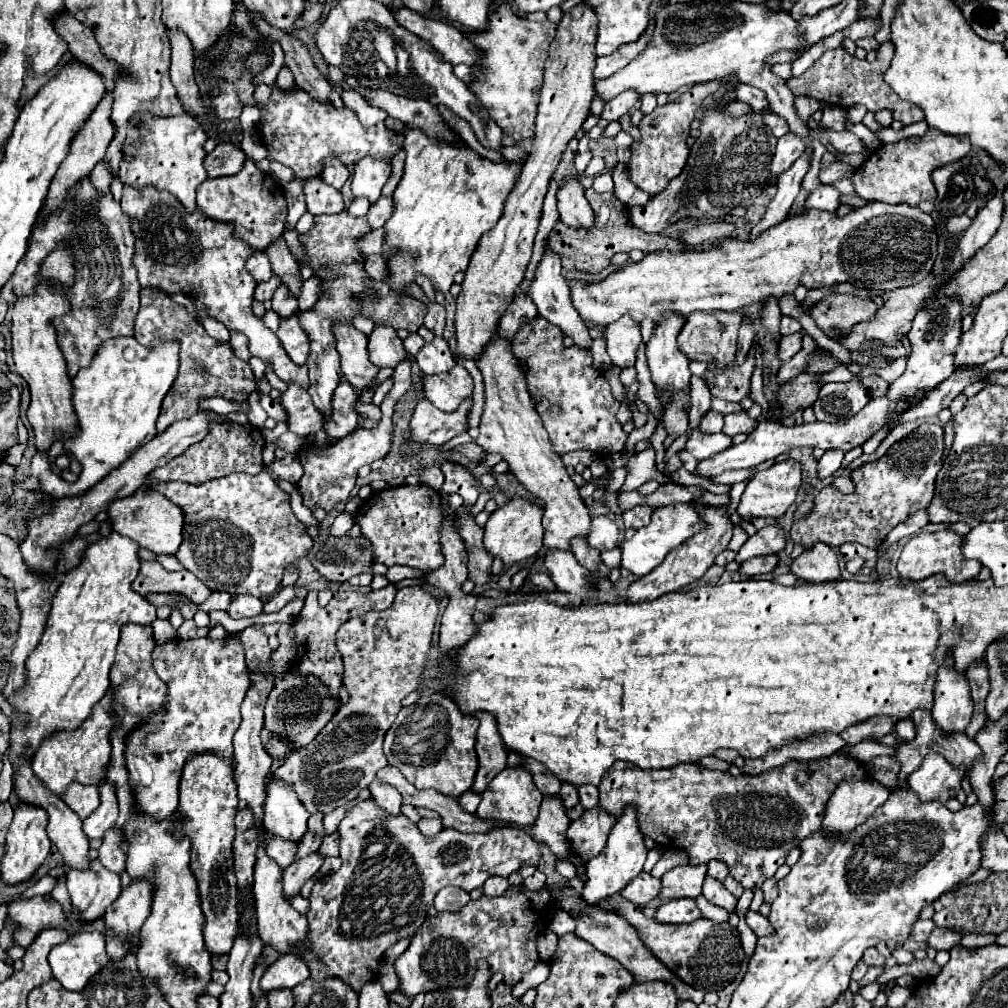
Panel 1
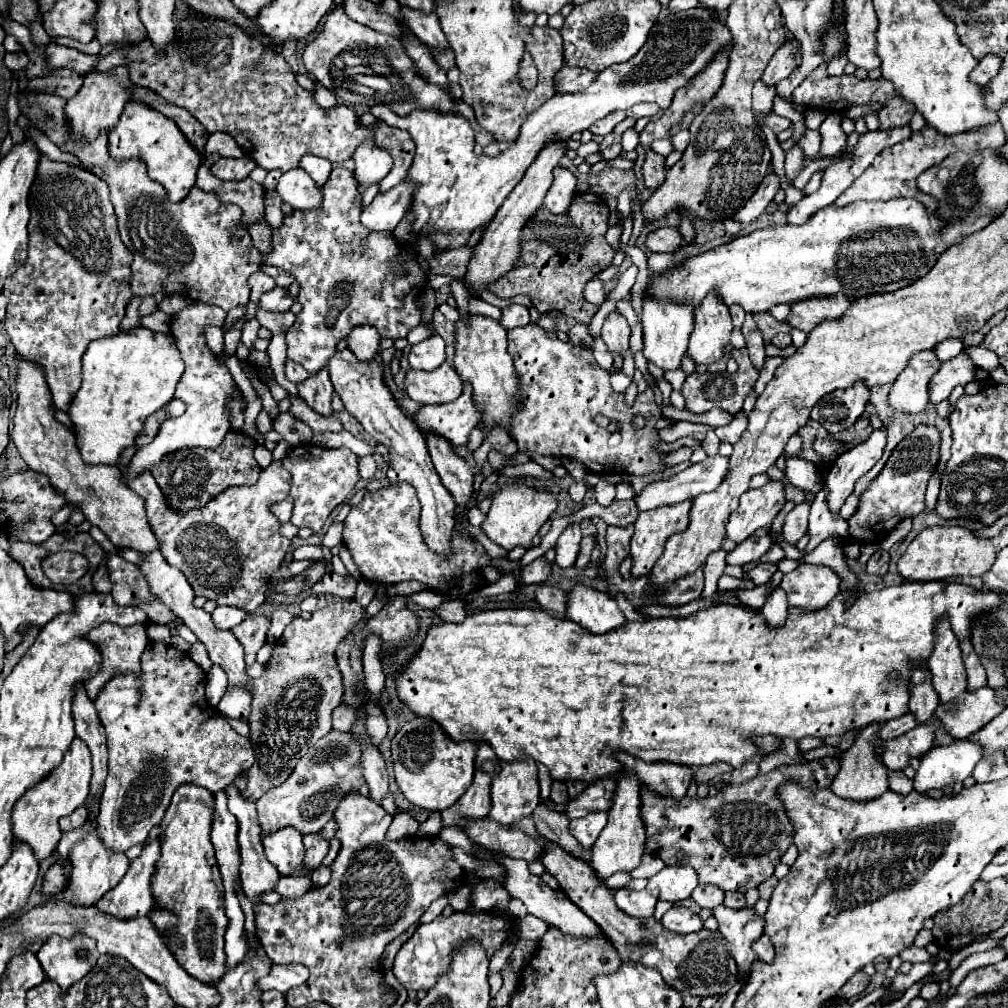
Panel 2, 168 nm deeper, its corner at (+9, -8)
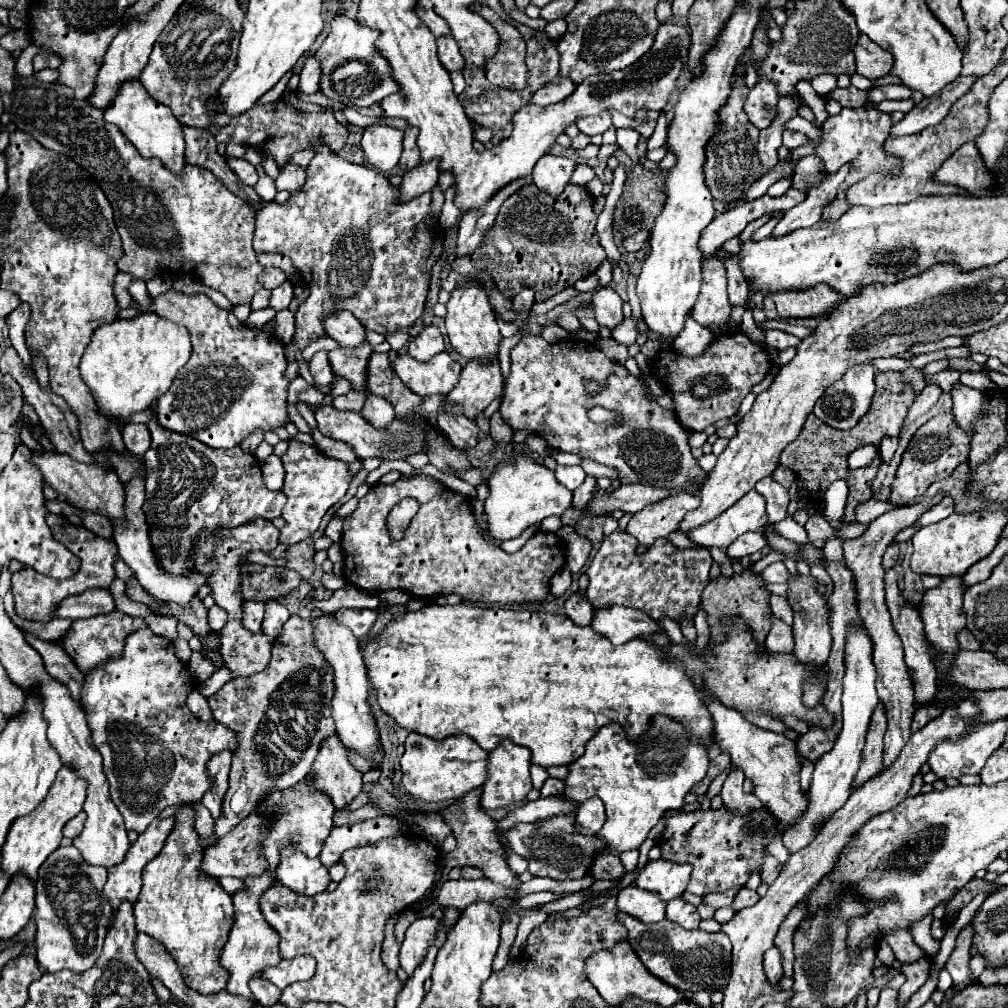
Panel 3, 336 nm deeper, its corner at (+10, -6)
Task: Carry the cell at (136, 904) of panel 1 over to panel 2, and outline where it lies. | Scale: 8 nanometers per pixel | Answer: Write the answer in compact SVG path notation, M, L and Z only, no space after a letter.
M155 838L143 848L141 856L131 862L121 882L97 902L97 908L119 920L147 916L155 904L151 892L151 878L157 860L159 860L159 840Z

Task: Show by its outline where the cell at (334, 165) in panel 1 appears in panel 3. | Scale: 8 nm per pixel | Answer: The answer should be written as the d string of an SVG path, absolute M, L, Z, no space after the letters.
M306 148L306 150L298 150L296 154L292 154L292 162L298 164L298 166L308 166L310 160L314 158L314 150L312 148Z

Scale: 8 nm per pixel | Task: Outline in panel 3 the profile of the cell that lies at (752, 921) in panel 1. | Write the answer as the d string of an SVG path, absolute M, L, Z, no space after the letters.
M776 946L764 954L764 974L770 982L770 986L776 986L782 978L782 956Z

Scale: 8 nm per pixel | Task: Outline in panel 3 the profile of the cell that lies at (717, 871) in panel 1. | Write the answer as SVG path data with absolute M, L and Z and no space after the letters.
M732 888L728 892L716 892L716 894L710 894L710 896L704 896L704 900L706 900L708 906L722 908L722 906L730 906L732 898L736 898L736 894L738 894L738 888Z

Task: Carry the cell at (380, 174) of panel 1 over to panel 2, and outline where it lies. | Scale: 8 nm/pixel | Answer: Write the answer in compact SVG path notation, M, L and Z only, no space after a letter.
M371 140L361 144L353 154L353 176L359 188L379 184L387 176L391 166L393 166L391 156L385 150L377 148Z

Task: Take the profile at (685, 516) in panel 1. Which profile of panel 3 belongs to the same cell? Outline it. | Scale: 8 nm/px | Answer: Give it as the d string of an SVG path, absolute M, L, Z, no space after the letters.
M672 494L672 498L664 498L662 502L656 502L652 506L646 506L644 510L640 510L638 514L632 514L630 522L628 522L628 528L626 532L632 534L640 544L644 546L652 546L656 538L666 538L670 532L678 530L680 522L684 520L684 516L690 512L690 510L696 510L700 506L700 498L694 496L694 494Z

